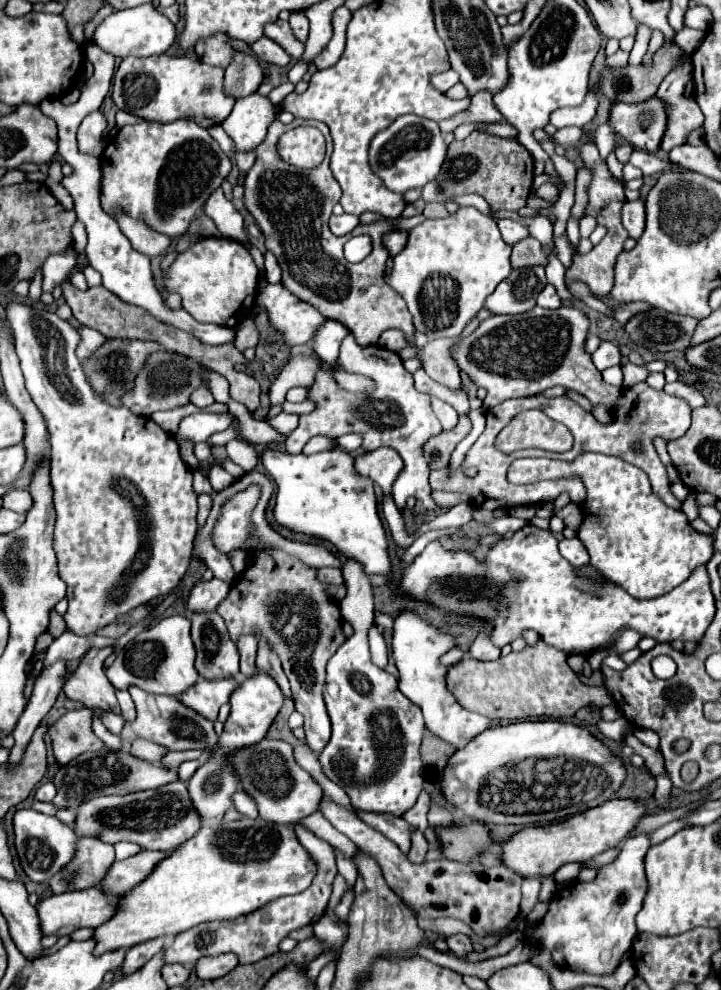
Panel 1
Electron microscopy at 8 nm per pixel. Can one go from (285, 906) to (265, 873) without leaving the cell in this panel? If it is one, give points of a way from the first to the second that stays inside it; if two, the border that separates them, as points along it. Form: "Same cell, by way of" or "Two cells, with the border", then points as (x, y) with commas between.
Two cells, with the border (244, 915), (250, 915), (250, 913), (265, 907), (268, 903), (280, 897), (297, 895), (305, 891), (312, 884), (314, 877)

